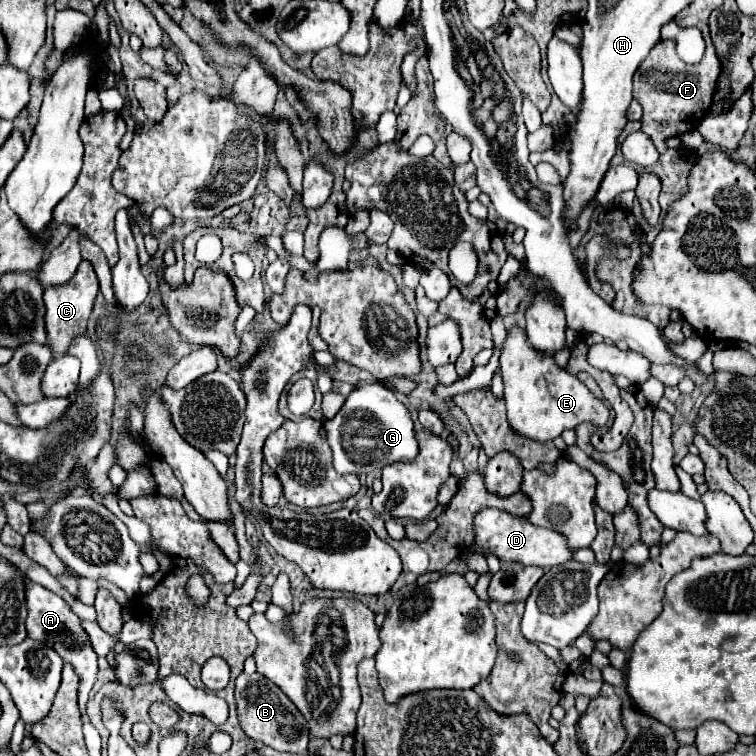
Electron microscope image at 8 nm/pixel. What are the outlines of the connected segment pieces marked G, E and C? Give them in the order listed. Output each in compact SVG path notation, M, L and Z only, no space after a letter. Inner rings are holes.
M360 382L346 398L340 412L324 422L324 428L334 452L334 468L340 474L370 474L398 460L414 460L418 454L410 412L396 398L394 390L386 388L382 382Z
M512 328L500 354L500 370L504 378L504 404L510 428L534 442L548 442L564 430L576 428L580 422L594 422L602 428L608 422L608 408L590 394L590 390L570 372L562 370L552 356L534 350L520 328Z
M80 262L76 276L58 288L44 290L44 308L46 308L46 336L50 340L50 348L54 356L66 354L68 346L82 334L86 334L86 322L94 306L94 298L98 294L98 278L92 270L90 262Z

